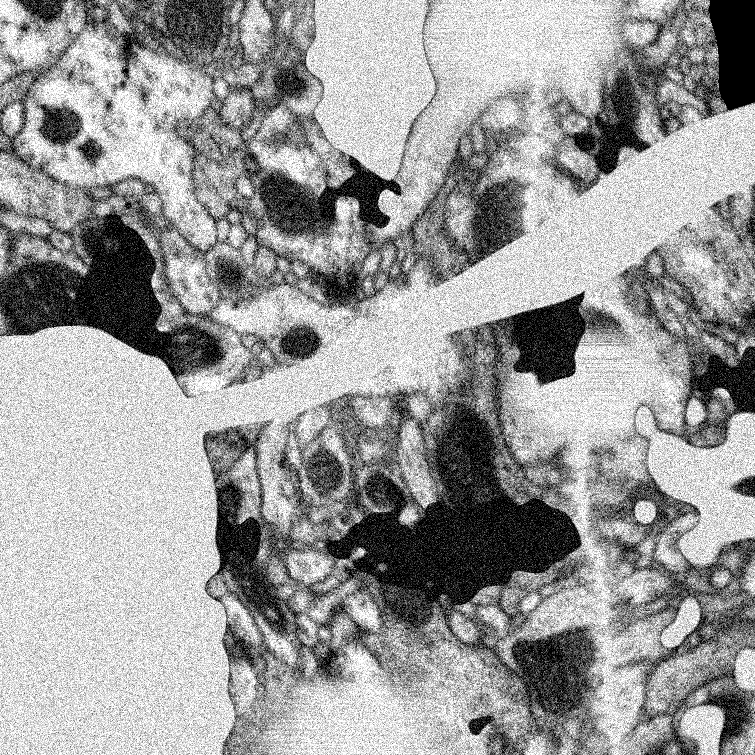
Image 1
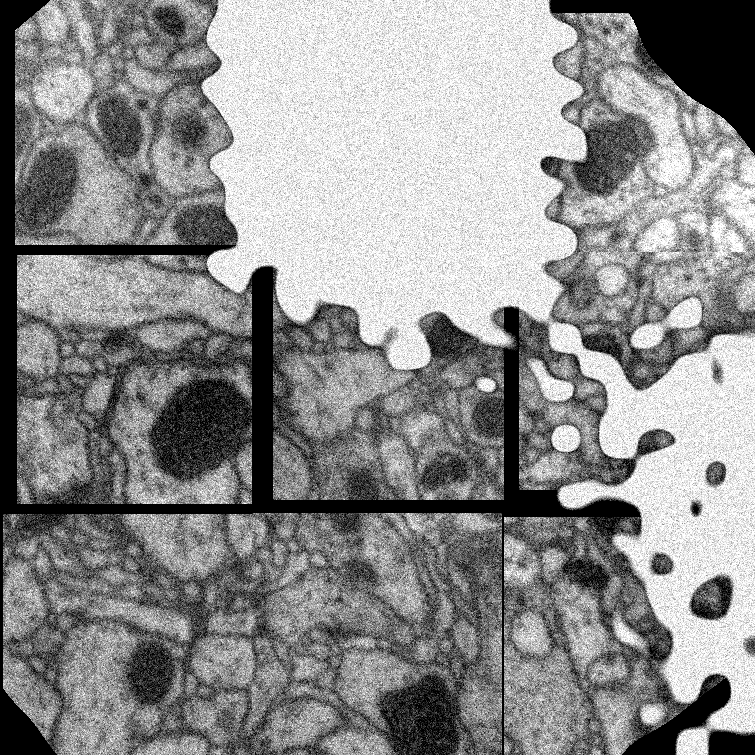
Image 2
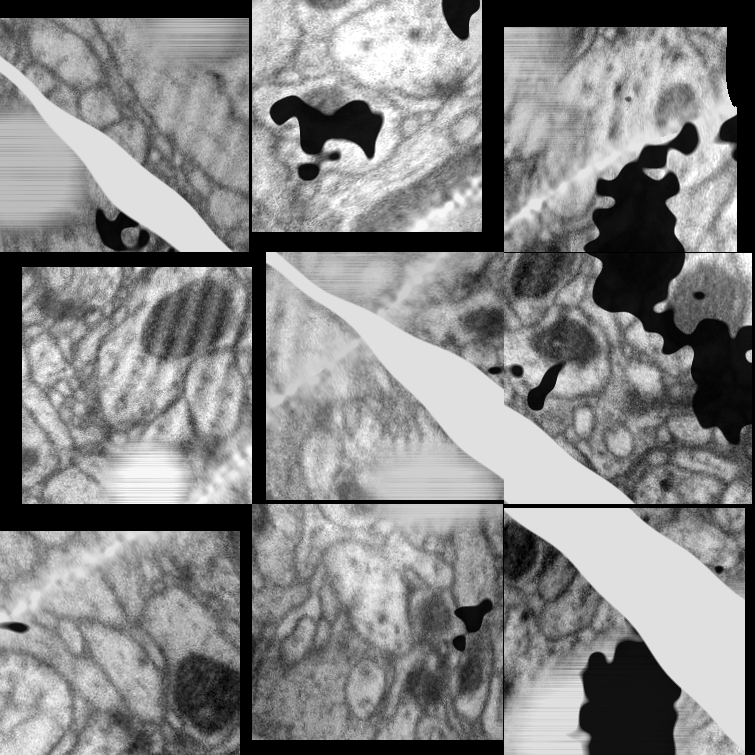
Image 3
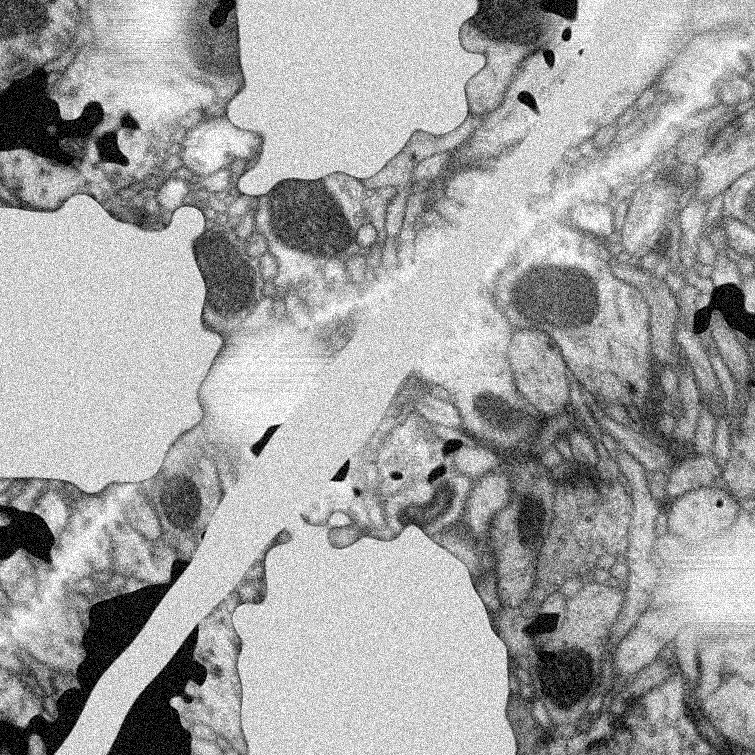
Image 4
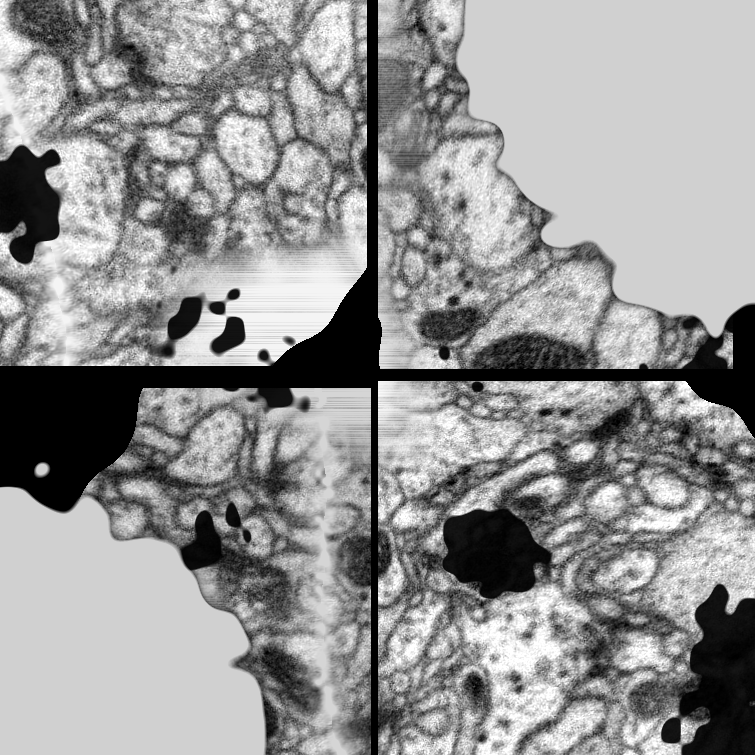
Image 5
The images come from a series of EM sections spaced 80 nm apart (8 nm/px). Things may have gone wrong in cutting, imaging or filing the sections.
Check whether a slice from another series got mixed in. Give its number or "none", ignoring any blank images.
none

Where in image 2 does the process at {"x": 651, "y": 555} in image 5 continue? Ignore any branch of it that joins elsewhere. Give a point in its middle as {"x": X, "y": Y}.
{"x": 531, "y": 636}

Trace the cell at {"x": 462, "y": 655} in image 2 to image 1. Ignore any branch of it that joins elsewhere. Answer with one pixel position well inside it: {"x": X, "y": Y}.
{"x": 466, "y": 630}

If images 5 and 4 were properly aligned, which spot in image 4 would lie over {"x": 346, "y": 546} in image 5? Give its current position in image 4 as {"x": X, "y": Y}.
{"x": 163, "y": 498}

